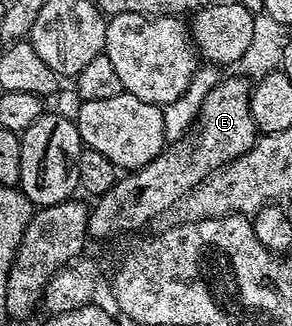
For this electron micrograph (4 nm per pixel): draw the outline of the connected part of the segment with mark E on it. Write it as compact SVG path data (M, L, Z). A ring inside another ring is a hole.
M222 78L218 81L215 89L211 89L211 93L205 95L192 127L180 139L168 146L160 155L156 155L146 167L122 174L116 185L92 204L89 213L89 235L97 239L113 239L116 235L125 235L128 231L137 231L140 227L147 226L164 211L170 212L183 196L194 191L204 179L211 177L220 167L226 167L231 161L243 157L243 153L247 153L247 149L251 149L259 138L249 108L250 90L250 80Z

